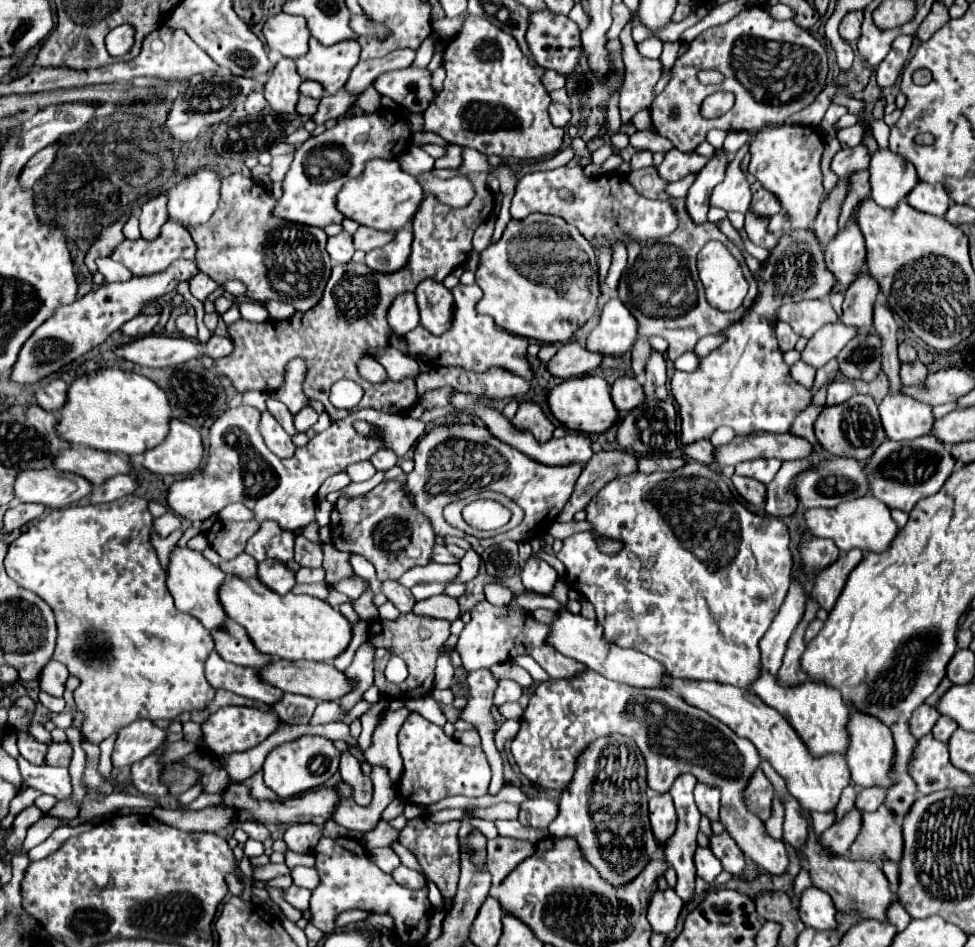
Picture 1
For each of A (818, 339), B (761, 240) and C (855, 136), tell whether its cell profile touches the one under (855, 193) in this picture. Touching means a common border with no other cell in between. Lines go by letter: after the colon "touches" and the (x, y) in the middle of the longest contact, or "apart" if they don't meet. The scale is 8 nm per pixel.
A: apart
B: apart
C: apart

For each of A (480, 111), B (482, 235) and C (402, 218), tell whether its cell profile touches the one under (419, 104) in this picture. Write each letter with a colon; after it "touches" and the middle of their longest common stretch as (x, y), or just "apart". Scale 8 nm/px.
A: touches (432, 102)
B: apart
C: apart

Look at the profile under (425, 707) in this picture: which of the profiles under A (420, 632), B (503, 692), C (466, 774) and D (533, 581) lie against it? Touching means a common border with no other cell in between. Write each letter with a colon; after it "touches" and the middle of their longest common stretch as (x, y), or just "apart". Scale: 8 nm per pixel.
A: touches (416, 697)
B: apart
C: touches (426, 719)
D: apart

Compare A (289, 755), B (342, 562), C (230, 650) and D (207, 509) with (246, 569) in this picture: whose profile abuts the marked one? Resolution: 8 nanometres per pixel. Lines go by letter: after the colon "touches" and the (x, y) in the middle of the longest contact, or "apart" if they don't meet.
A: apart
B: apart
C: apart
D: apart

